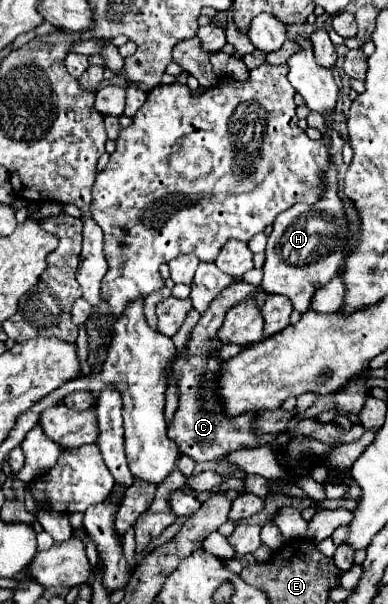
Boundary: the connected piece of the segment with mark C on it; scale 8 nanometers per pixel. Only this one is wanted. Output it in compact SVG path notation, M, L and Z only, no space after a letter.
M234 281L230 287L226 287L210 303L208 311L200 317L198 325L194 327L194 331L190 335L186 353L178 355L172 369L168 371L168 379L174 377L178 381L178 389L180 389L180 407L174 415L174 423L168 425L168 437L180 447L180 451L184 455L192 457L196 463L214 461L236 449L254 447L258 441L258 437L254 435L254 431L250 427L256 415L252 413L252 415L226 417L222 413L220 401L214 397L216 385L218 385L216 375L218 375L220 365L224 365L224 361L218 359L218 349L222 347L222 343L216 337L216 333L222 325L222 319L224 319L224 311L228 311L236 303L242 303L248 296L255 296L256 293L258 293L258 287L250 285L246 281Z

